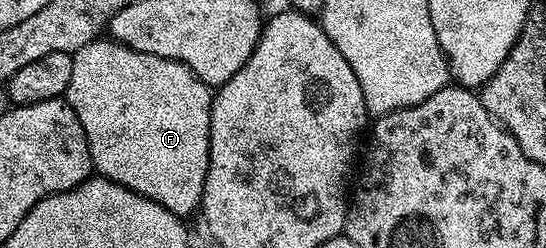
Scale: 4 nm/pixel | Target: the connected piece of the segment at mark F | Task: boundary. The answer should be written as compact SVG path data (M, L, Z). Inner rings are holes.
M95 40L84 48L74 51L72 60L72 84L68 84L65 99L76 112L80 124L86 133L86 139L90 145L90 165L101 177L112 180L148 200L156 200L168 212L179 216L187 216L193 210L197 211L202 204L202 193L206 184L206 177L210 168L210 104L212 101L211 87L204 85L193 72L182 62L173 62L160 56L141 54L127 46L121 46L119 42L106 40L101 46L101 41Z

